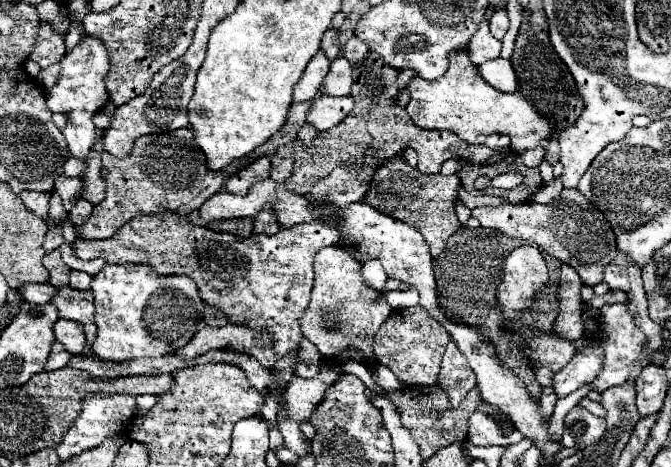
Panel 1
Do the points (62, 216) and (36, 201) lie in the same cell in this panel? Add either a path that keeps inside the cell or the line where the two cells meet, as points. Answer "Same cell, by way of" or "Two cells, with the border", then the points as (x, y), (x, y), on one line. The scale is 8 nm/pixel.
Two cells, with the border (48, 217), (51, 191)

